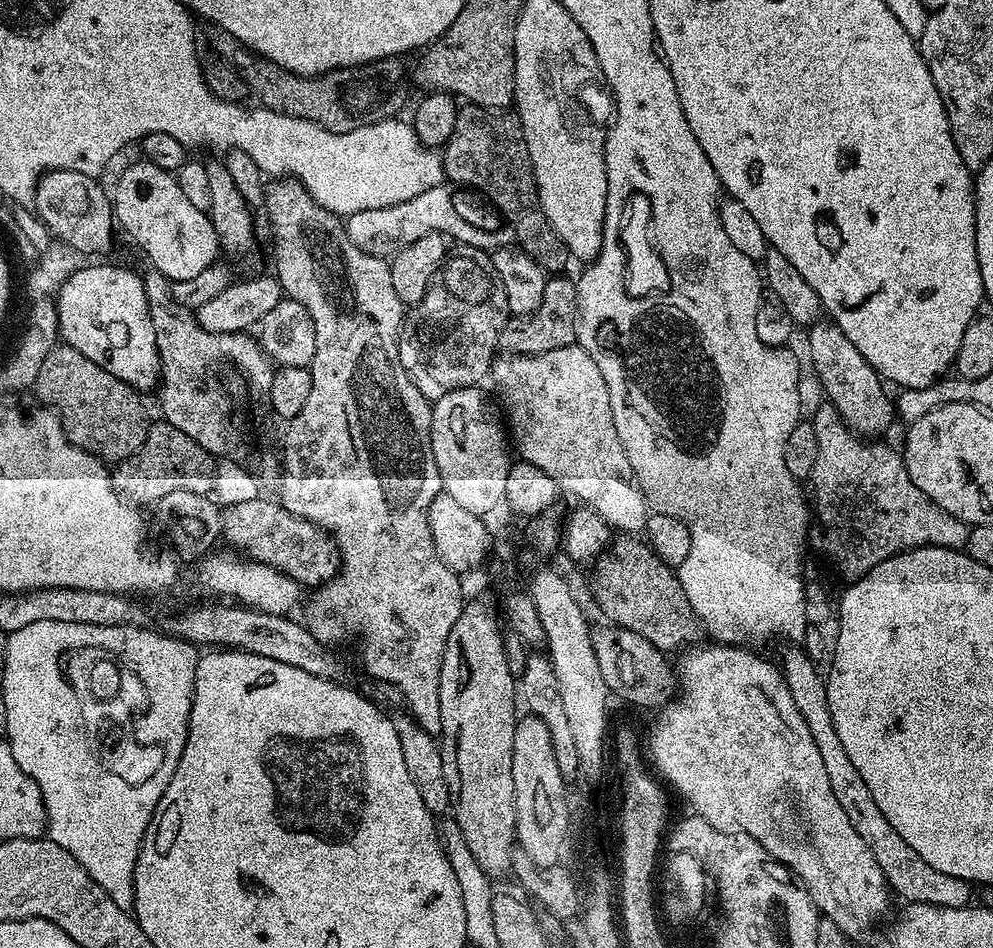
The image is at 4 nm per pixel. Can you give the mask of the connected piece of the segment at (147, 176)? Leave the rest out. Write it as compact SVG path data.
M147 162L132 164L120 176L116 184L116 196L114 192L114 220L132 235L132 240L148 255L148 260L153 269L161 272L169 282L182 278L194 278L194 274L202 274L206 266L217 263L222 249L218 234L212 225L208 212L198 210L198 206L192 205L182 194L182 186L178 186L173 173L162 170L158 166Z

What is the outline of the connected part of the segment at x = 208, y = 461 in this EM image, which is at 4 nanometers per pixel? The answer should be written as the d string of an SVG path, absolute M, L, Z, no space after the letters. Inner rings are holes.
M167 422L149 423L146 442L132 456L115 465L112 472L112 485L124 500L137 506L154 506L158 501L175 491L189 491L207 495L212 491L216 476L217 457L202 450L194 438L182 434Z

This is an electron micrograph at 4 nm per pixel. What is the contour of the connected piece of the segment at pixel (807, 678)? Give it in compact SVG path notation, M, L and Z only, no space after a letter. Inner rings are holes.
M788 646L784 657L778 660L784 674L784 681L790 690L790 698L794 698L794 706L798 706L798 714L802 714L806 726L810 726L810 734L814 737L814 746L818 746L818 754L826 766L826 775L830 778L830 790L834 798L838 798L838 806L846 810L846 818L850 818L850 826L858 830L862 842L870 846L870 854L874 854L874 862L884 875L889 889L896 892L908 904L929 904L930 906L946 906L947 908L967 908L973 903L973 885L962 878L954 878L954 874L942 874L942 870L934 870L934 866L926 866L925 860L910 846L906 846L906 838L886 822L882 810L878 810L878 802L874 802L874 794L866 782L862 782L862 774L858 774L854 762L850 762L850 754L838 739L838 730L834 730L834 718L830 718L830 702L828 686L822 672L807 655L803 647Z

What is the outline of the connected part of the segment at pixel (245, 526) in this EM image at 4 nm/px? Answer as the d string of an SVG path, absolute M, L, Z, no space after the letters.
M257 498L223 509L222 540L229 549L258 564L268 564L301 586L319 586L333 580L340 570L340 552L331 536L309 520L290 514L275 499Z

